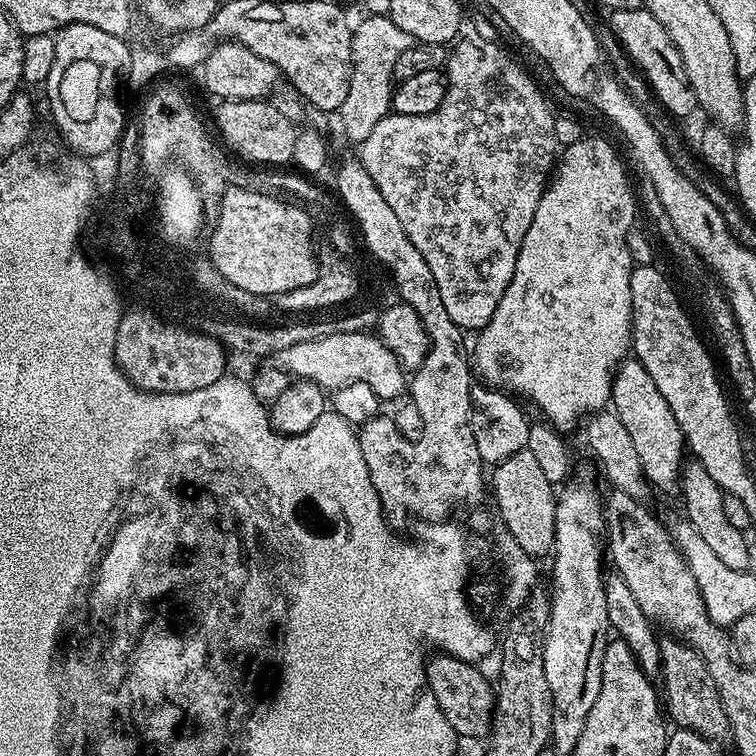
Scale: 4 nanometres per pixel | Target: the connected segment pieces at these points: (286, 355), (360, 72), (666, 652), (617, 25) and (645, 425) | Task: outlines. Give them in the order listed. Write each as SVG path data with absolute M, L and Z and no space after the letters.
M365 332L330 334L312 342L299 343L279 353L279 367L296 378L313 380L319 388L331 390L350 382L366 382L370 390L388 402L395 396L405 395L406 372L399 358L384 345L376 334Z
M371 14L363 17L365 20L358 23L352 29L352 77L350 78L350 91L346 93L346 102L342 102L342 106L338 110L340 116L340 124L344 127L344 132L350 139L355 142L363 142L366 138L370 138L370 130L374 130L374 126L378 126L378 122L382 122L382 118L389 115L392 106L392 90L394 81L394 62L398 62L398 58L407 50L412 43L412 37L406 34L406 30L402 30L402 26L394 26L391 16L385 14L382 16L374 16Z
M679 638L661 639L659 675L664 676L662 698L666 703L666 712L676 728L689 728L716 742L727 741L731 737L732 727L726 718L726 710L722 710L718 686L714 686L714 678L696 648Z
M642 6L639 8L622 8L611 13L610 27L616 33L619 44L627 53L632 64L642 73L655 99L660 99L673 117L688 116L697 111L696 95L692 89L690 78L686 78L686 66L682 66L682 58L662 22L654 18Z
M625 358L612 373L610 408L630 433L634 451L638 453L638 462L642 462L644 479L657 493L675 493L679 489L682 469L686 463L684 435L678 426L678 418L674 418L674 410L670 410L658 386L654 386L654 378L646 374L640 360Z

